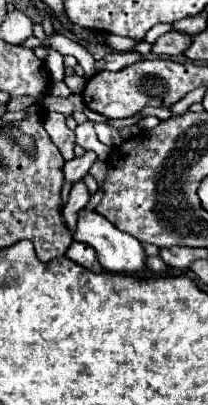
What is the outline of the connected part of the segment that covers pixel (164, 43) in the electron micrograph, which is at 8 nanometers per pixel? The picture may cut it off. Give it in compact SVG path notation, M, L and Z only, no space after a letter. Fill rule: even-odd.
M169 31L165 35L161 35L153 45L151 51L157 55L179 55L183 53L183 49L187 49L191 37L177 33L177 31Z

